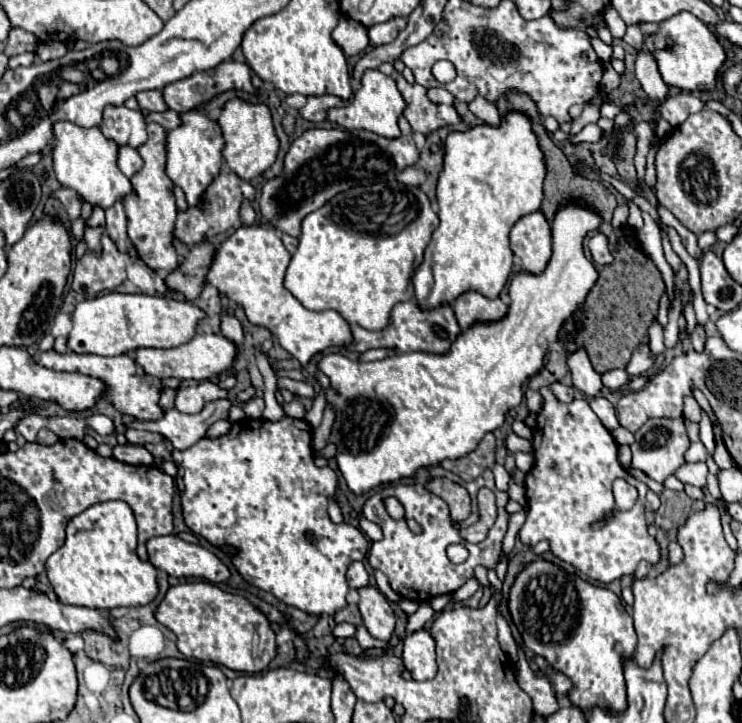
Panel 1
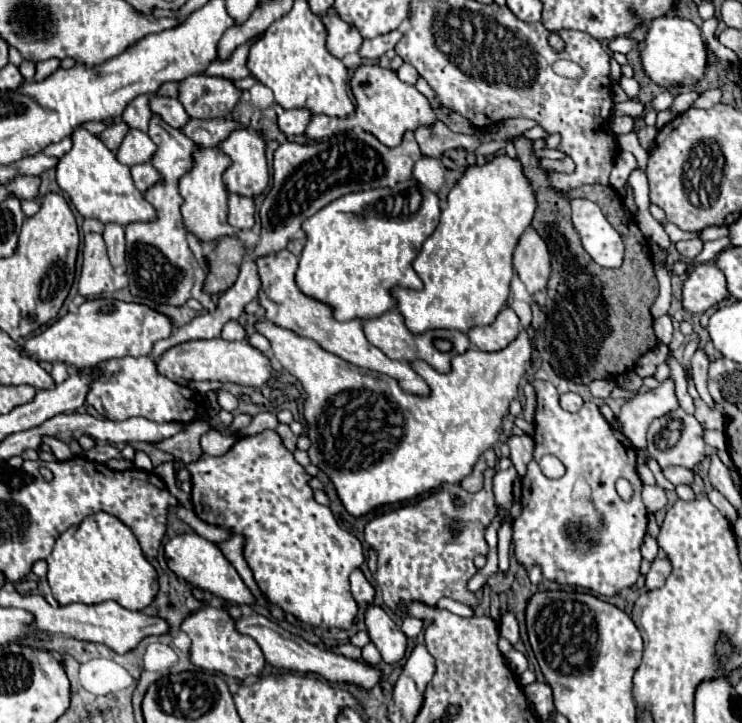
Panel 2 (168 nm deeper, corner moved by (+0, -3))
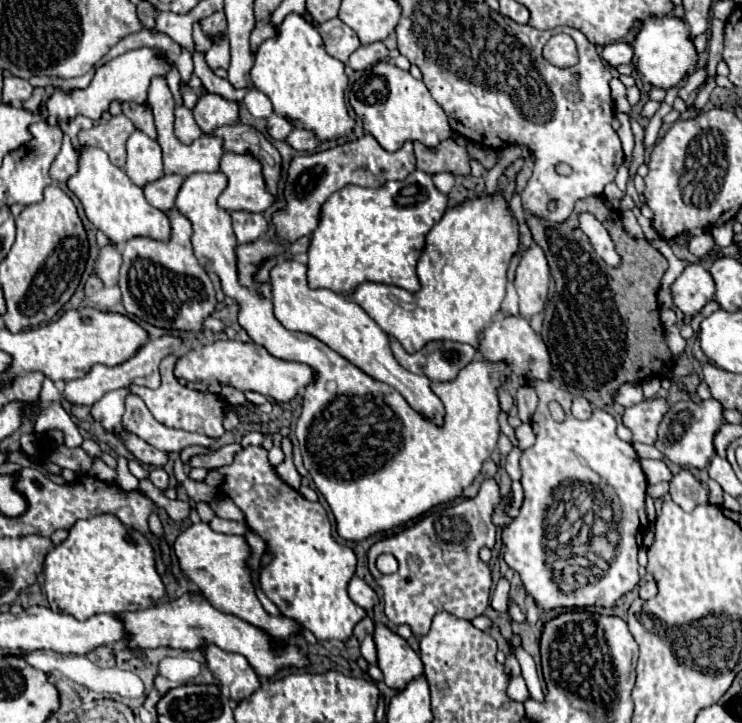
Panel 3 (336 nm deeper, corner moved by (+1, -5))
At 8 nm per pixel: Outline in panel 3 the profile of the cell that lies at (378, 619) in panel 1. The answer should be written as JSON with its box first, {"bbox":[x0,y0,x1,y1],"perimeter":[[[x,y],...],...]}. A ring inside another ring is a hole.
{"bbox":[374,624,424,690],"perimeter":[[[376,624],[374,642],[378,650],[378,666],[390,688],[402,690],[410,680],[422,676],[424,666],[420,656],[386,624]]]}

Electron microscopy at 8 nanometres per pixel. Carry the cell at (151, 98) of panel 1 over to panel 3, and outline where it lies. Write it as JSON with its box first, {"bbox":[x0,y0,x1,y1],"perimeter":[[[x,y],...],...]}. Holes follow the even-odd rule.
{"bbox":[174,106,202,144],"perimeter":[[[176,106],[174,108],[174,116],[176,116],[176,132],[178,132],[178,138],[184,144],[190,144],[192,140],[196,140],[196,138],[202,136],[202,130],[198,128],[192,112],[186,106]]]}

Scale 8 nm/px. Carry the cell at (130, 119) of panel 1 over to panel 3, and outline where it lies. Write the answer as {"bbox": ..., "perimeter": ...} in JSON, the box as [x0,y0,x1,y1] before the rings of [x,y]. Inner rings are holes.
{"bbox":[126,130,162,186],"perimeter":[[[136,130],[126,142],[126,174],[136,186],[144,186],[152,180],[158,180],[162,172],[162,150],[156,140],[150,140],[146,134]]]}

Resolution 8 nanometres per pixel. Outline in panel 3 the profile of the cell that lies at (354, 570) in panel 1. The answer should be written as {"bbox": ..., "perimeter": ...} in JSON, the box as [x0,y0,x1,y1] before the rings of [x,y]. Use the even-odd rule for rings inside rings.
{"bbox":[348,576,376,610],"perimeter":[[[354,576],[348,584],[348,594],[354,600],[354,604],[358,604],[364,610],[372,610],[372,606],[376,604],[376,592],[358,576]]]}

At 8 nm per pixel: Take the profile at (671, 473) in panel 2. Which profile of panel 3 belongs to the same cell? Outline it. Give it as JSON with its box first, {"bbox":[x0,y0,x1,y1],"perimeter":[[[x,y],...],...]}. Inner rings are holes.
{"bbox":[642,460,672,484],"perimeter":[[[642,460],[642,470],[648,478],[648,484],[656,484],[656,482],[670,482],[672,480],[672,472],[666,466],[664,460]]]}

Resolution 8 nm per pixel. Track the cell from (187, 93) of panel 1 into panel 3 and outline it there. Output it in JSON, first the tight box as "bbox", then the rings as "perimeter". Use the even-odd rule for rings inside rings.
{"bbox":[192,94,238,132],"perimeter":[[[200,94],[196,106],[192,108],[194,120],[202,128],[202,132],[212,132],[226,124],[238,122],[238,102],[226,100],[220,94]]]}

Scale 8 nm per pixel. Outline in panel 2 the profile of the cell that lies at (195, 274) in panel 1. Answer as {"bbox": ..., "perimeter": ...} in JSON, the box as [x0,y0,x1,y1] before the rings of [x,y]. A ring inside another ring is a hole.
{"bbox":[205,236,245,294],"perimeter":[[[229,236],[215,244],[211,254],[207,256],[211,270],[205,280],[205,292],[215,294],[229,290],[237,280],[245,252],[245,242],[239,236]]]}

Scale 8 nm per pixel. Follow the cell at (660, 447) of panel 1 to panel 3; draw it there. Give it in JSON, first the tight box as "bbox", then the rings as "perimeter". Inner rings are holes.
{"bbox":[654,398,724,468],"perimeter":[[[710,398],[704,400],[702,404],[694,404],[690,400],[684,402],[676,402],[672,404],[672,408],[664,414],[664,420],[660,422],[658,428],[658,440],[654,442],[654,446],[674,464],[678,466],[686,466],[686,468],[706,468],[712,460],[714,454],[714,446],[712,446],[712,436],[716,434],[716,430],[724,424],[722,418],[722,406]]]}

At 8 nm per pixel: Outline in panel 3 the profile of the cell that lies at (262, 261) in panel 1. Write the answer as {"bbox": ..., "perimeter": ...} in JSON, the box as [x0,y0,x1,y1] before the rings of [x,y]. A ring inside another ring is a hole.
{"bbox":[270,258,444,424],"perimeter":[[[294,258],[280,260],[272,270],[270,270],[270,286],[272,286],[272,302],[274,302],[274,316],[276,320],[296,332],[310,334],[330,346],[334,352],[350,360],[354,366],[358,366],[362,372],[368,376],[390,384],[396,388],[406,402],[420,412],[422,416],[430,418],[436,424],[442,424],[444,416],[444,406],[440,398],[430,390],[430,380],[420,374],[412,374],[406,368],[402,368],[388,344],[388,334],[348,296],[344,298],[342,294],[334,294],[332,290],[312,290],[306,284],[306,266],[296,262]]]}

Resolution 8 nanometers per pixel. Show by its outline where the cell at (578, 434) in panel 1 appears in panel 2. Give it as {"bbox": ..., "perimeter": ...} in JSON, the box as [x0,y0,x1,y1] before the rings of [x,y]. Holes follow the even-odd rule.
{"bbox":[513,380,648,598],"perimeter":[[[533,380],[533,386],[537,392],[535,456],[523,478],[523,512],[513,520],[513,554],[527,570],[539,566],[551,582],[579,586],[611,598],[637,582],[641,566],[639,548],[648,524],[648,511],[641,502],[643,482],[637,474],[635,448],[603,418],[595,402],[585,402],[579,412],[571,414],[559,406],[559,392],[551,382]],[[543,454],[553,454],[563,462],[565,474],[561,478],[545,478],[539,470]],[[619,478],[627,478],[633,486],[633,496],[627,502],[615,492]],[[569,524],[575,524],[579,533],[587,537],[593,537],[597,531],[597,538],[593,542],[571,542],[567,536]]]}

